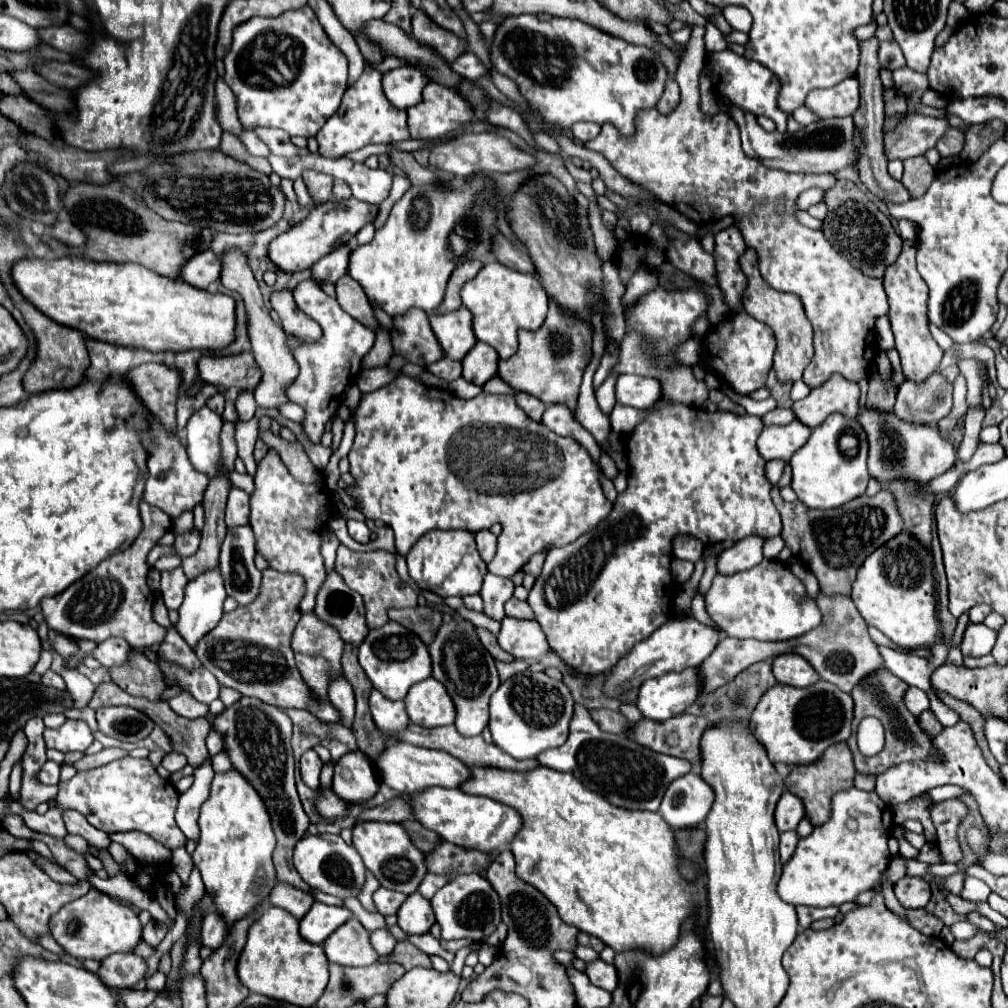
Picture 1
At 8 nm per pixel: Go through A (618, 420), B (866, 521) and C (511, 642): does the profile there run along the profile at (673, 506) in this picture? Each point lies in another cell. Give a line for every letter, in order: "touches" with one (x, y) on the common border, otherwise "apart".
A: touches (639, 424)
B: touches (777, 509)
C: touches (543, 633)

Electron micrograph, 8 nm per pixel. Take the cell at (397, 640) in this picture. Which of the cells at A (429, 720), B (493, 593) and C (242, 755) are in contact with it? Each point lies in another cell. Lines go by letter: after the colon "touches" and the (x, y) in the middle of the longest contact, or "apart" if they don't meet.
A: touches (415, 684)
B: apart
C: apart

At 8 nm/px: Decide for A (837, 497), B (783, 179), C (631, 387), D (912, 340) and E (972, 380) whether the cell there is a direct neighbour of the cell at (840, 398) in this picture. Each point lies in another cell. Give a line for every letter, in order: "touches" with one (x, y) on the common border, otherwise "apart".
A: touches (834, 413)
B: touches (832, 375)
C: apart
D: apart
E: apart

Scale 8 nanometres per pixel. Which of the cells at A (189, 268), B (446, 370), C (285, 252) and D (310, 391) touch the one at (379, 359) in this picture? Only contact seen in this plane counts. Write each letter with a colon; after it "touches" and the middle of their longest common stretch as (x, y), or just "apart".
A: apart
B: apart
C: apart
D: touches (368, 351)

